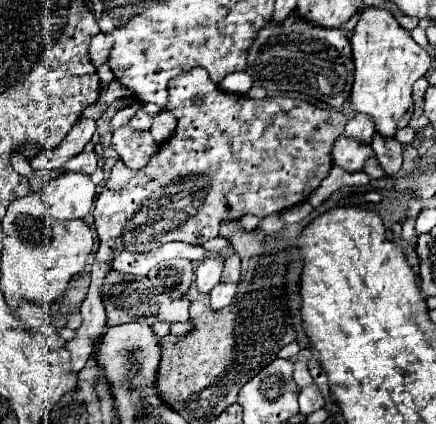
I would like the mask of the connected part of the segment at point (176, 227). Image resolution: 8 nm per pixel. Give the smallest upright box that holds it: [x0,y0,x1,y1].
[66,68,348,374]

